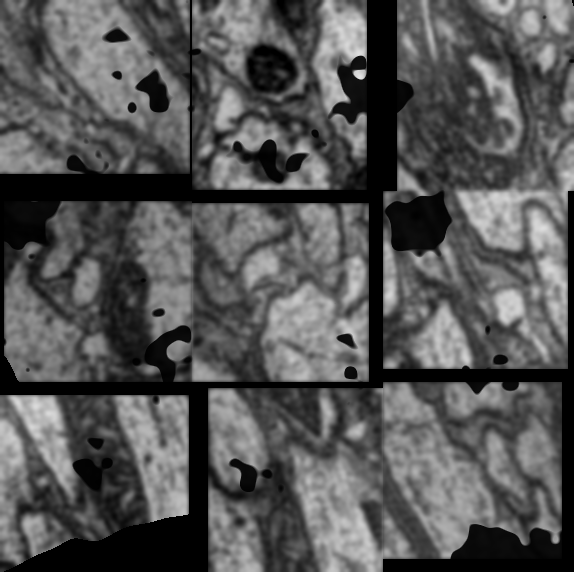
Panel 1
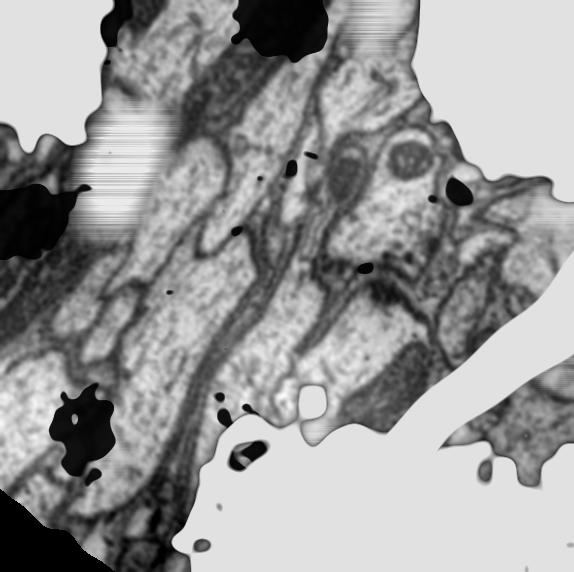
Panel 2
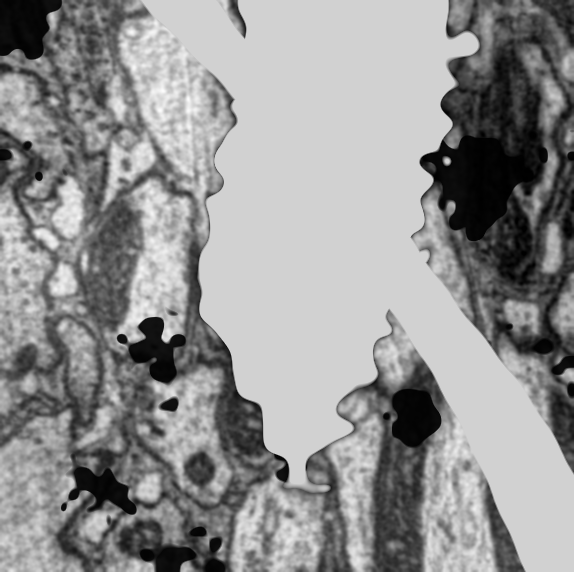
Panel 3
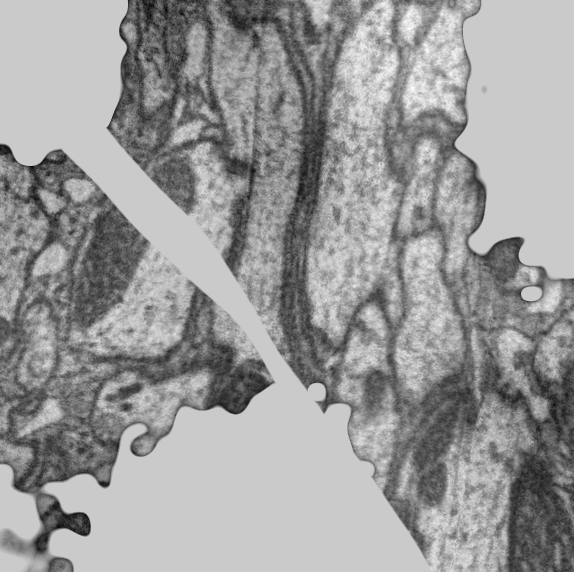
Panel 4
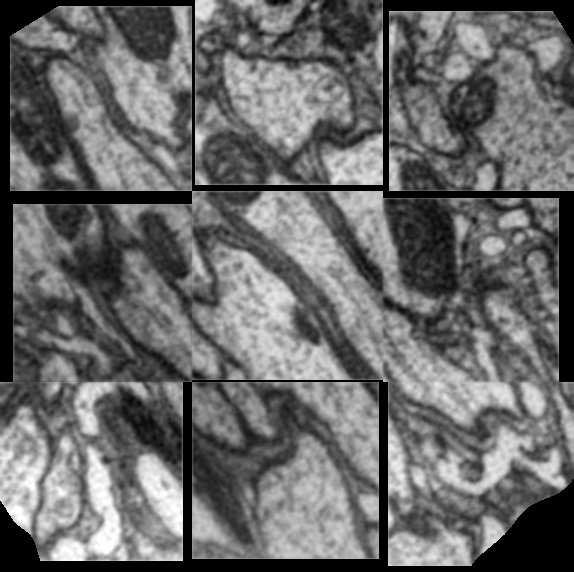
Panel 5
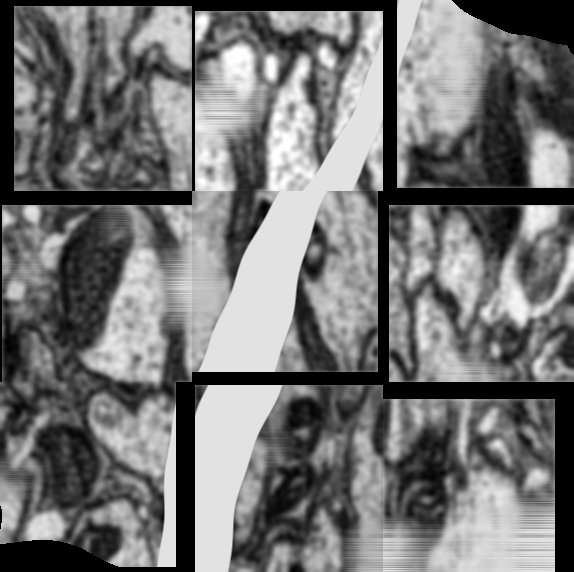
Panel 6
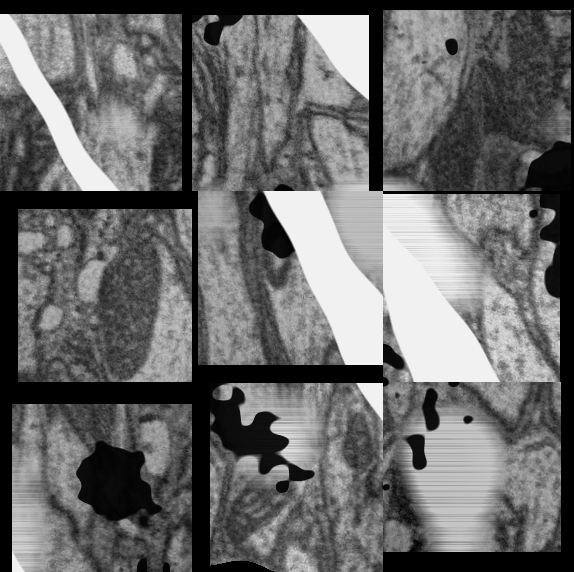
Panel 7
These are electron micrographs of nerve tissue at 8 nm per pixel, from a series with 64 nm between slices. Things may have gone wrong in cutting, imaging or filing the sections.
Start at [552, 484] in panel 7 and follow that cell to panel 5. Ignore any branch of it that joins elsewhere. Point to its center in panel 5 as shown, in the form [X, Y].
[281, 103]

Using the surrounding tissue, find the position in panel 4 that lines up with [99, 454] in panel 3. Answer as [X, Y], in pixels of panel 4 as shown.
[53, 437]

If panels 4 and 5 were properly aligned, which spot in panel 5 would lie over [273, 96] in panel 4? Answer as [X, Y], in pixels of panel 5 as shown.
[432, 393]

